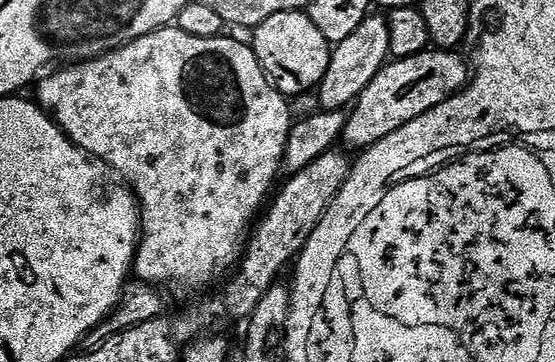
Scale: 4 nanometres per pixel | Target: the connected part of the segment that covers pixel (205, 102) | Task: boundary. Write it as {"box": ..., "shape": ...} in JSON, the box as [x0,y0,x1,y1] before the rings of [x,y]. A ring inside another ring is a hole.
{"box":[37,24,293,290],"shape":[[[172,24],[163,27],[162,30],[149,32],[137,40],[125,44],[120,50],[111,50],[100,58],[90,58],[88,62],[64,65],[62,68],[56,69],[59,70],[56,74],[48,73],[46,75],[48,78],[44,77],[38,83],[38,86],[40,85],[39,98],[37,97],[38,105],[62,128],[67,139],[102,163],[108,171],[116,170],[120,174],[118,177],[134,194],[141,219],[141,233],[139,245],[135,247],[133,267],[134,277],[137,276],[136,279],[139,282],[148,282],[160,288],[176,286],[179,290],[203,290],[206,286],[214,287],[220,279],[230,275],[238,267],[239,259],[243,257],[248,237],[253,230],[253,223],[260,217],[261,211],[276,185],[275,177],[281,174],[285,144],[293,125],[292,103],[282,92],[271,85],[267,74],[257,60],[254,49],[248,43],[246,46],[245,43],[238,42],[235,38],[227,37],[189,36],[189,32],[181,32],[178,25]]]}

